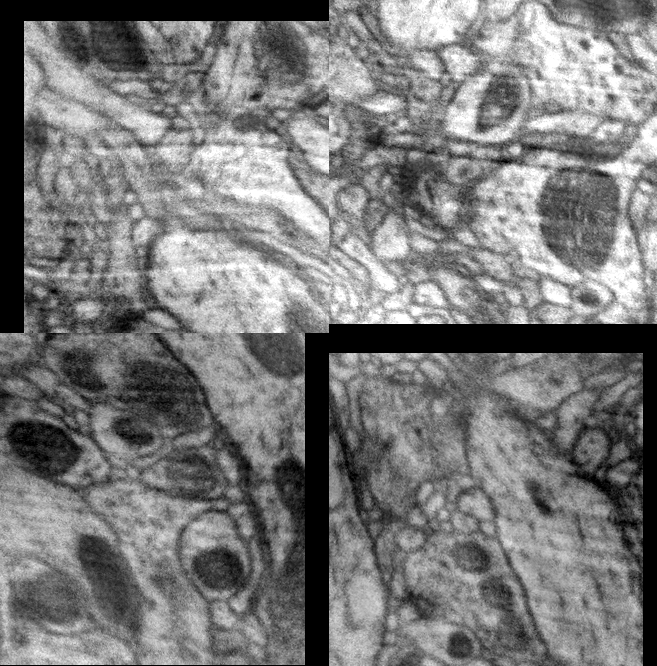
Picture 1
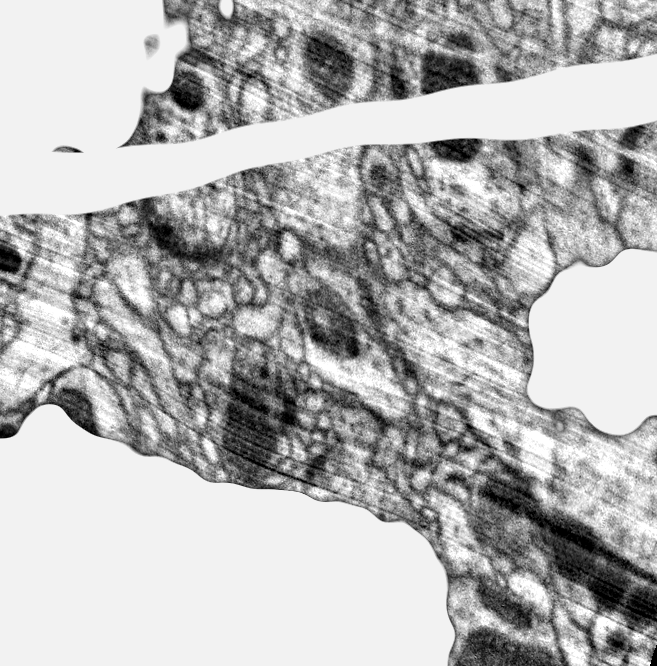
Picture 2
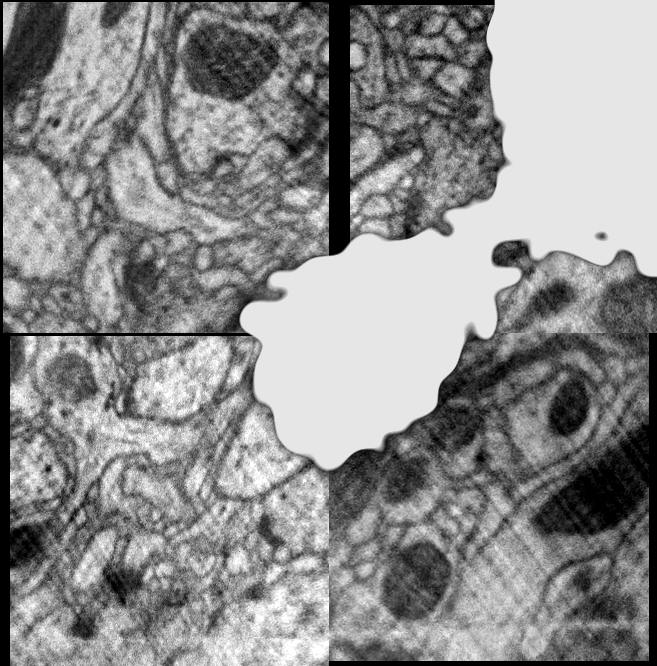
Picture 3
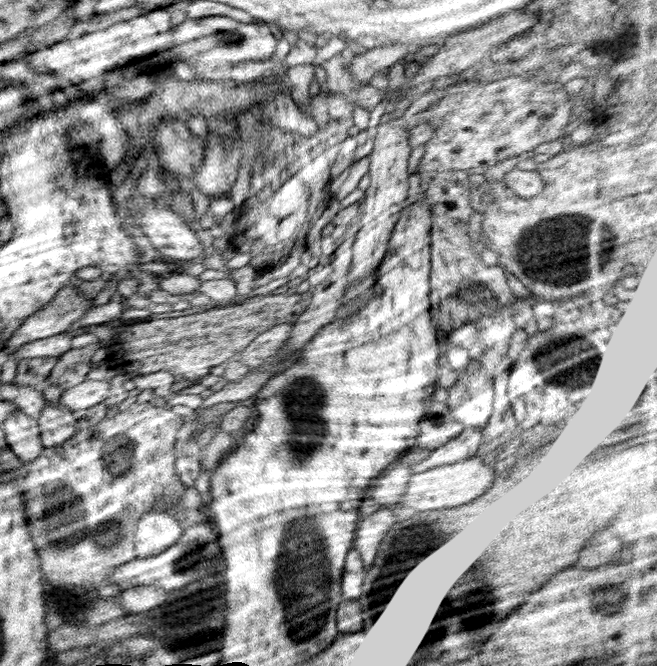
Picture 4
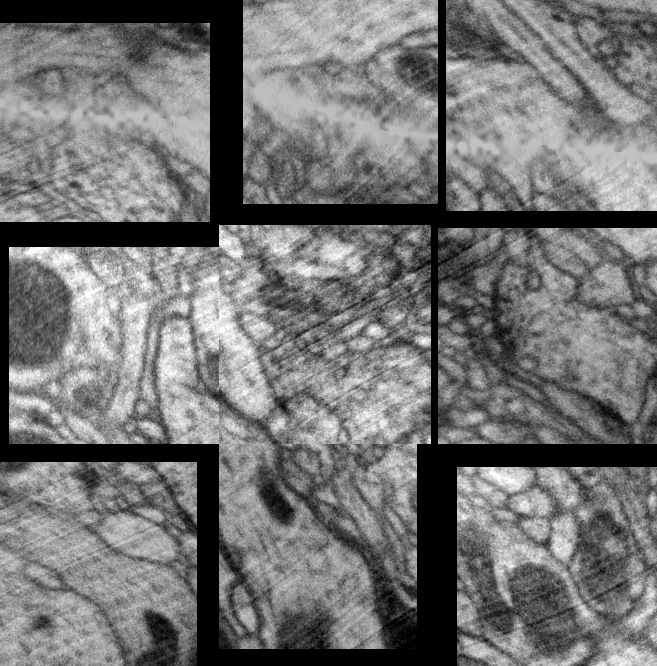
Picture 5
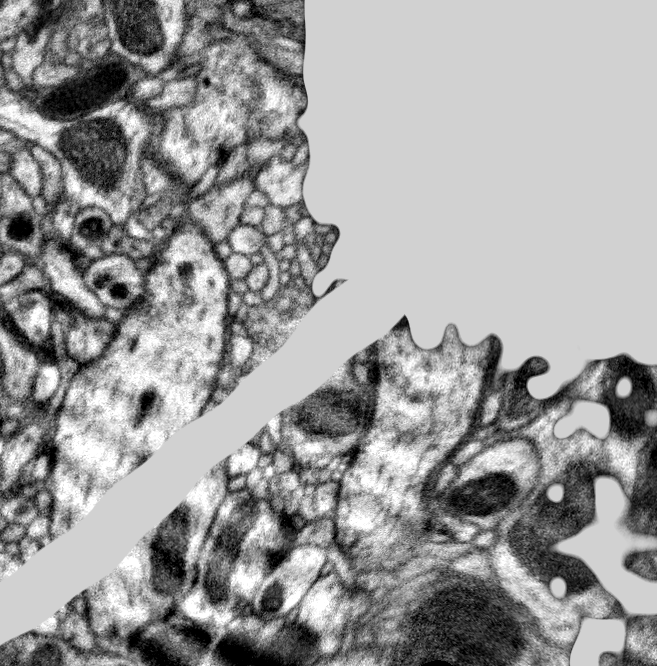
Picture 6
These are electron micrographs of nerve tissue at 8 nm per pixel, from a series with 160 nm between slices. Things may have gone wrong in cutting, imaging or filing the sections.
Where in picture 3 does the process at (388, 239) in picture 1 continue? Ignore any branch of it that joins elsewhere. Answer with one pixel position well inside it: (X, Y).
(133, 184)

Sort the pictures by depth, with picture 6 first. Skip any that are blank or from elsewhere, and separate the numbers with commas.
6, 1, 3, 4, 5, 2

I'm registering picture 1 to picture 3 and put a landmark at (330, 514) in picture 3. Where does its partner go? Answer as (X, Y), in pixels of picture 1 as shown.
(98, 386)

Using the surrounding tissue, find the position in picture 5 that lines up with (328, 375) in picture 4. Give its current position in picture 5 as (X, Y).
(255, 439)

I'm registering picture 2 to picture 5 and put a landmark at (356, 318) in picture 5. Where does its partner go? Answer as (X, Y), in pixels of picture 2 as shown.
(272, 459)

